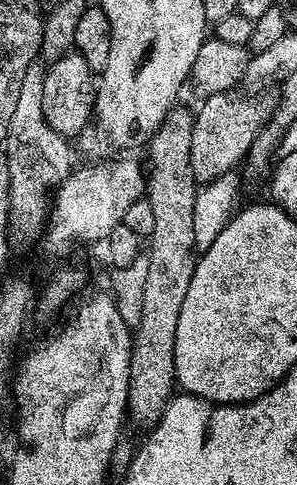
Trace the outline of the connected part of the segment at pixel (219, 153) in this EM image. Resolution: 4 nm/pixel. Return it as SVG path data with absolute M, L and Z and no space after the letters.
M238 92L212 93L204 96L203 106L199 113L194 114L193 144L189 146L189 163L196 182L206 183L217 179L223 173L232 172L235 164L246 158L248 151L253 147L253 139L267 120L271 117L273 108L269 100L262 101L259 97L238 97Z

